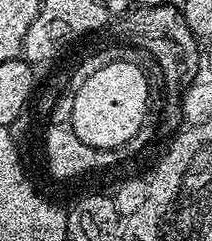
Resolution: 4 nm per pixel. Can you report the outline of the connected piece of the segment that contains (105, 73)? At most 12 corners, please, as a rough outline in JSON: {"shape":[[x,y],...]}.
{"shape":[[133,59],[76,89],[73,130],[114,149],[143,129],[149,81]]}

